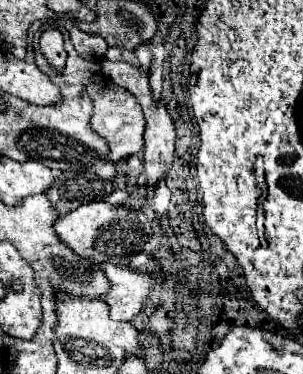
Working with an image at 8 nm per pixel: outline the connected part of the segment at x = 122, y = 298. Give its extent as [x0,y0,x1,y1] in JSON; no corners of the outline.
[103,264,155,320]

